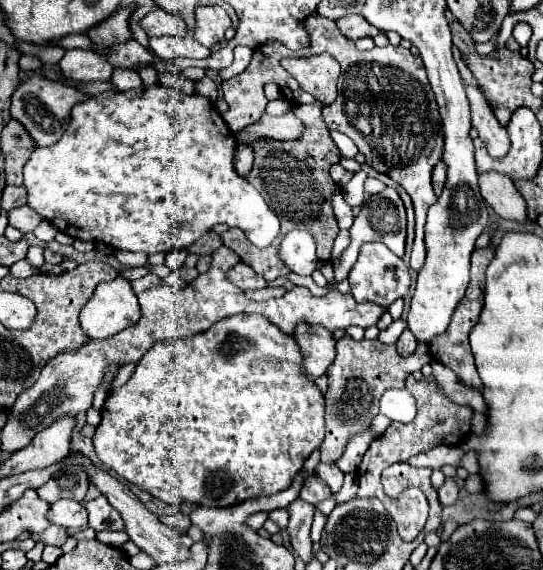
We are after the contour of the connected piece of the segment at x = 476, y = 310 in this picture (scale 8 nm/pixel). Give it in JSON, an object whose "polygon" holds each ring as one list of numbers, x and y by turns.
{"polygon":[[488,246,486,250,474,250,472,254,472,270,470,270,470,284,468,284,468,290,466,290,466,296,460,300,458,304,458,310,454,312,452,316,452,322,448,326,448,330,440,336,436,336,428,348,430,348,430,354,434,360,440,360,444,366,448,366,450,370,454,370,454,374,460,378,460,382,466,386,466,388,472,388,476,392,482,394,484,386,480,382,480,376,478,376,478,370,476,370,476,362,474,362,474,356,470,352,470,344,468,344,468,334,470,330,476,326,478,318,480,318,480,310,484,306,484,270,486,266,490,264,494,256,494,250]]}

